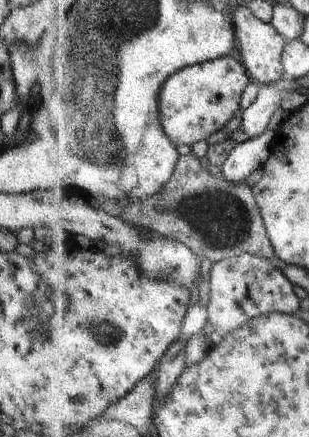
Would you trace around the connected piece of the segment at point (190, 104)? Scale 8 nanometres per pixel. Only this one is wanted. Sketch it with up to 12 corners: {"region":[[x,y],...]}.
{"region":[[234,56],[182,69],[162,90],[176,146],[234,119],[253,82]]}

